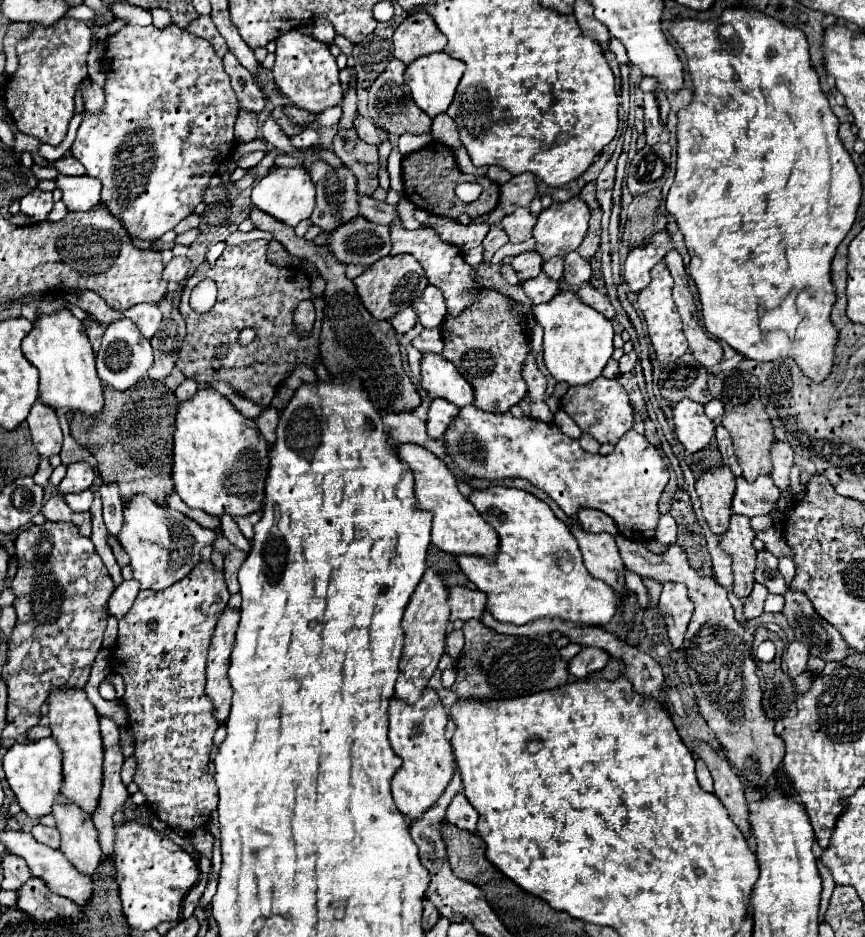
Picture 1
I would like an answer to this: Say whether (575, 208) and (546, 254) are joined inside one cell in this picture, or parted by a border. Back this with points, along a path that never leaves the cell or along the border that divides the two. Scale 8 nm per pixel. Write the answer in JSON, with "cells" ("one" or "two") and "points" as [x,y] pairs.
{"cells":"one","points":[[558,239]]}

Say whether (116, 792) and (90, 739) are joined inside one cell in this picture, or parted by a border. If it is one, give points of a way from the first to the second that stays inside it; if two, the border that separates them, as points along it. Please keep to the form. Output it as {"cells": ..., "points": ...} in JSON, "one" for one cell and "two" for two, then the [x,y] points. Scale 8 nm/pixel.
{"cells":"two","points":[[92,815],[95,811],[95,808],[97,807],[97,802],[99,801],[103,777],[104,748],[100,733],[100,717]]}

